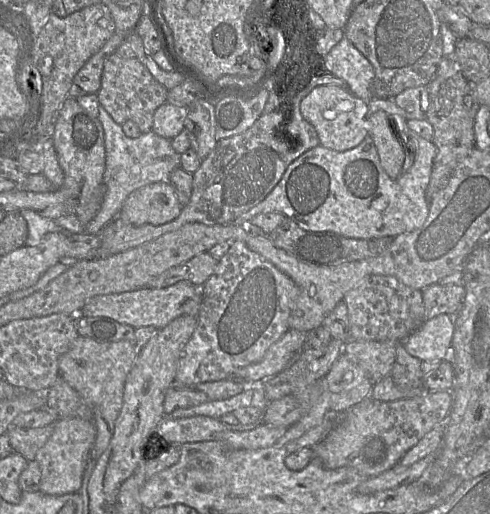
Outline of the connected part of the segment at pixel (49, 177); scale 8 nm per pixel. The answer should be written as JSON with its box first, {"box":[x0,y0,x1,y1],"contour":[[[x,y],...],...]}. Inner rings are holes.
{"box":[23,138,64,193],"contour":[[[46,138],[38,149],[44,159],[44,169],[40,174],[27,175],[23,190],[46,193],[60,189],[63,186],[64,174],[58,164],[51,138]]]}

